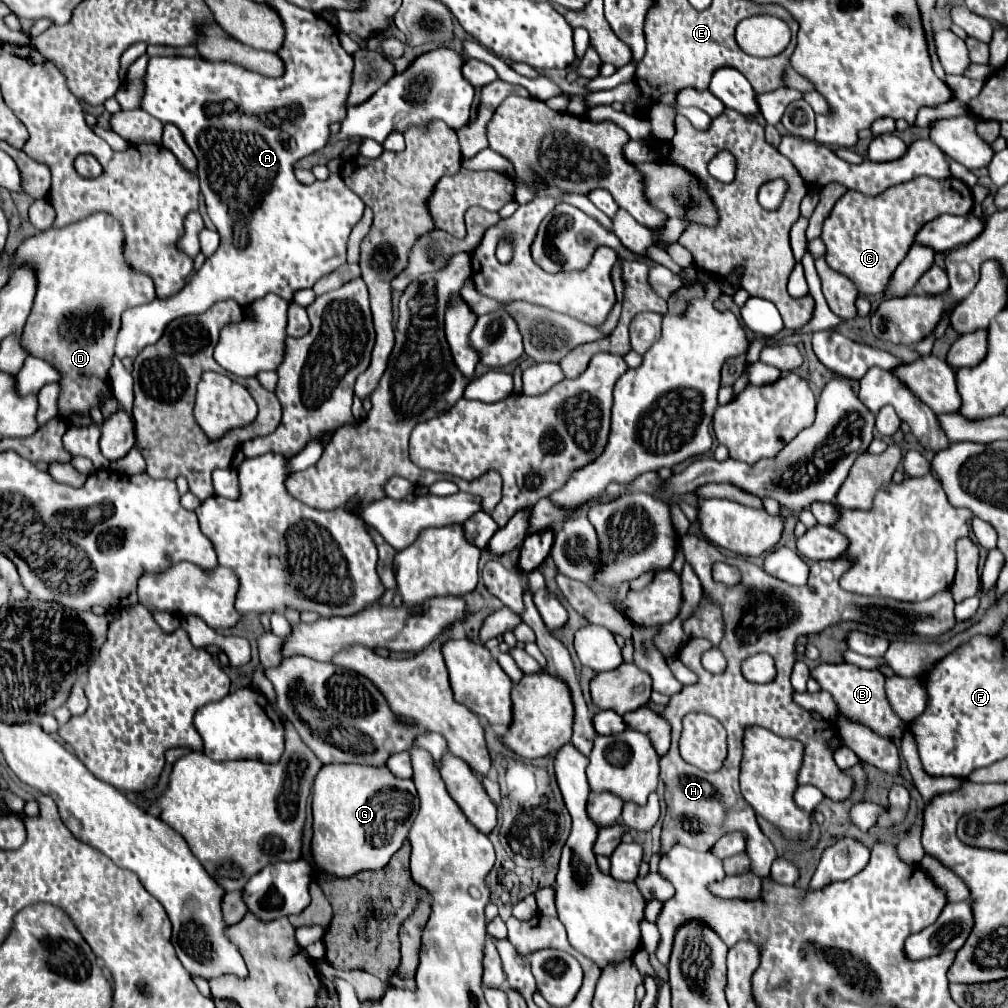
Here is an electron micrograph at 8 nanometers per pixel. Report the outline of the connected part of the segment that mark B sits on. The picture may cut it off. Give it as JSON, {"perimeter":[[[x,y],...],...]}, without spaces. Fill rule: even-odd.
{"perimeter":[[[821,663],[811,669],[811,677],[819,683],[819,687],[831,693],[837,703],[837,713],[849,721],[857,721],[881,737],[887,739],[903,739],[907,723],[903,723],[897,713],[891,709],[885,695],[885,677],[879,671],[861,669],[851,663]]]}

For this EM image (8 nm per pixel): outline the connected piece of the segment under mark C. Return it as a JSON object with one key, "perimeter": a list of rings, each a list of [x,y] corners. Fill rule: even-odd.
{"perimeter":[[[915,177],[901,185],[893,185],[877,197],[847,191],[823,221],[821,239],[827,247],[825,261],[831,269],[847,275],[859,289],[859,295],[875,295],[887,289],[887,279],[897,263],[913,245],[915,233],[939,215],[967,215],[973,209],[971,189],[955,179],[935,181]]]}

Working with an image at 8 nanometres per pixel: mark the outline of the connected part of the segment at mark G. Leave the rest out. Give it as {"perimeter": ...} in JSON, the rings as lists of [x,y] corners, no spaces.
{"perimeter":[[[323,765],[313,785],[311,853],[319,873],[347,879],[359,871],[379,869],[403,845],[419,811],[411,779],[397,779],[387,767]]]}

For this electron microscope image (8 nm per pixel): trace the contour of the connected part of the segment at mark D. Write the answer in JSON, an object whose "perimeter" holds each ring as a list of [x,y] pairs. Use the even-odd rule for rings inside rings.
{"perimeter":[[[95,213],[63,229],[47,229],[25,239],[15,251],[11,269],[15,265],[29,265],[37,277],[35,305],[21,347],[61,373],[59,417],[89,417],[91,409],[101,409],[105,399],[113,397],[107,383],[121,315],[129,307],[155,299],[153,281],[123,261],[123,231],[107,213]],[[91,311],[99,311],[103,319],[89,319]]]}

